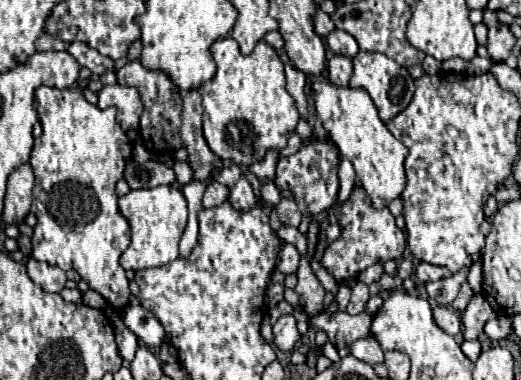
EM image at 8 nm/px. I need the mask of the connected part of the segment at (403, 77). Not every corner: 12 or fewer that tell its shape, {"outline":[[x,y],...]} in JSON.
{"outline":[[381,52],[353,58],[351,88],[365,88],[383,122],[403,112],[415,80]]}

